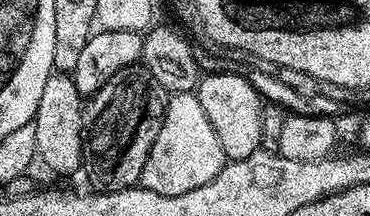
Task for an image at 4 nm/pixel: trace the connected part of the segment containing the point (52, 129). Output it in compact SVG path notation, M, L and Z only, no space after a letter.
M68 74L49 76L47 85L43 85L43 97L39 97L39 109L33 116L33 124L36 158L45 162L57 175L73 175L76 171L78 174L83 167L83 96Z

